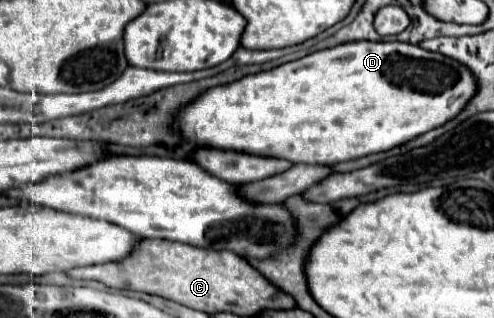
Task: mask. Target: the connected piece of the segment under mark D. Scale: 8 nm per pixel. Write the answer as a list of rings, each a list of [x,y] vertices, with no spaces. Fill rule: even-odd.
[[[346,42],[318,50],[274,70],[244,76],[228,86],[204,92],[176,118],[176,130],[184,140],[206,148],[252,152],[258,156],[286,158],[294,164],[338,164],[402,146],[456,118],[468,100],[476,96],[478,84],[472,72],[438,52],[406,42]]]

